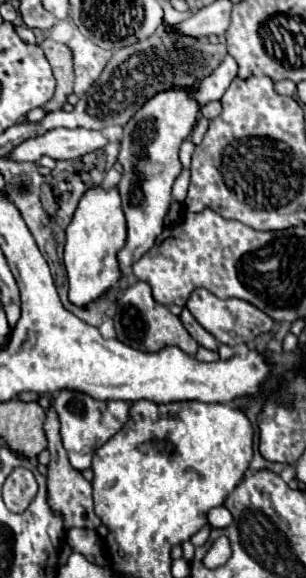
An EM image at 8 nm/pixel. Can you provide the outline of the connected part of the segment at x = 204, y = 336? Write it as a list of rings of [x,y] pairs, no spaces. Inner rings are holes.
[[[184,309],[182,311],[182,315],[180,315],[180,319],[182,319],[182,323],[184,323],[184,327],[186,327],[186,331],[198,341],[198,345],[202,345],[202,347],[206,347],[206,349],[210,349],[210,351],[218,351],[218,341],[190,315],[190,311],[188,309]]]

